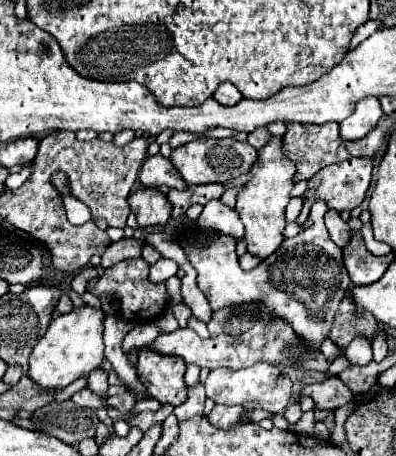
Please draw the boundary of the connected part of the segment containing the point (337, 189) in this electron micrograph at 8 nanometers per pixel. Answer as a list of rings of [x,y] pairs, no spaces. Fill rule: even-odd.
[[[351,158],[339,164],[331,164],[317,172],[303,194],[307,200],[309,190],[315,190],[317,200],[325,200],[329,210],[353,210],[365,198],[365,192],[371,184],[371,160],[369,158]]]

